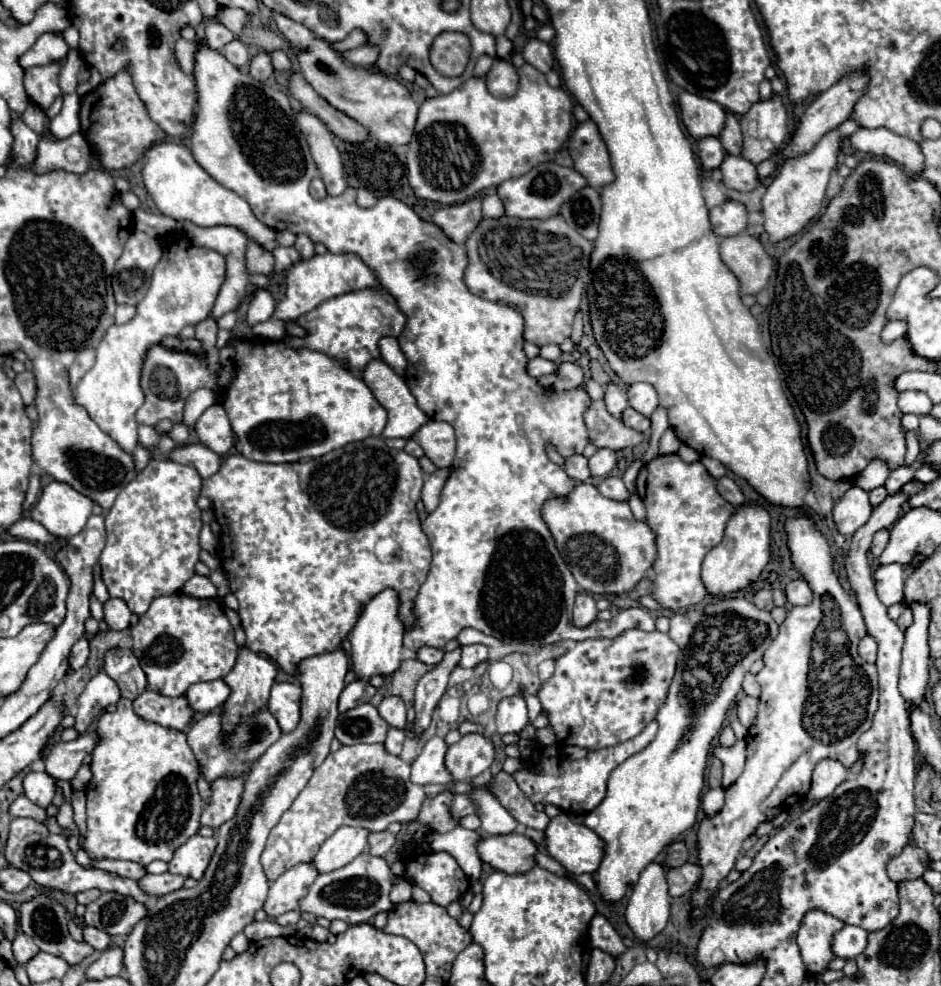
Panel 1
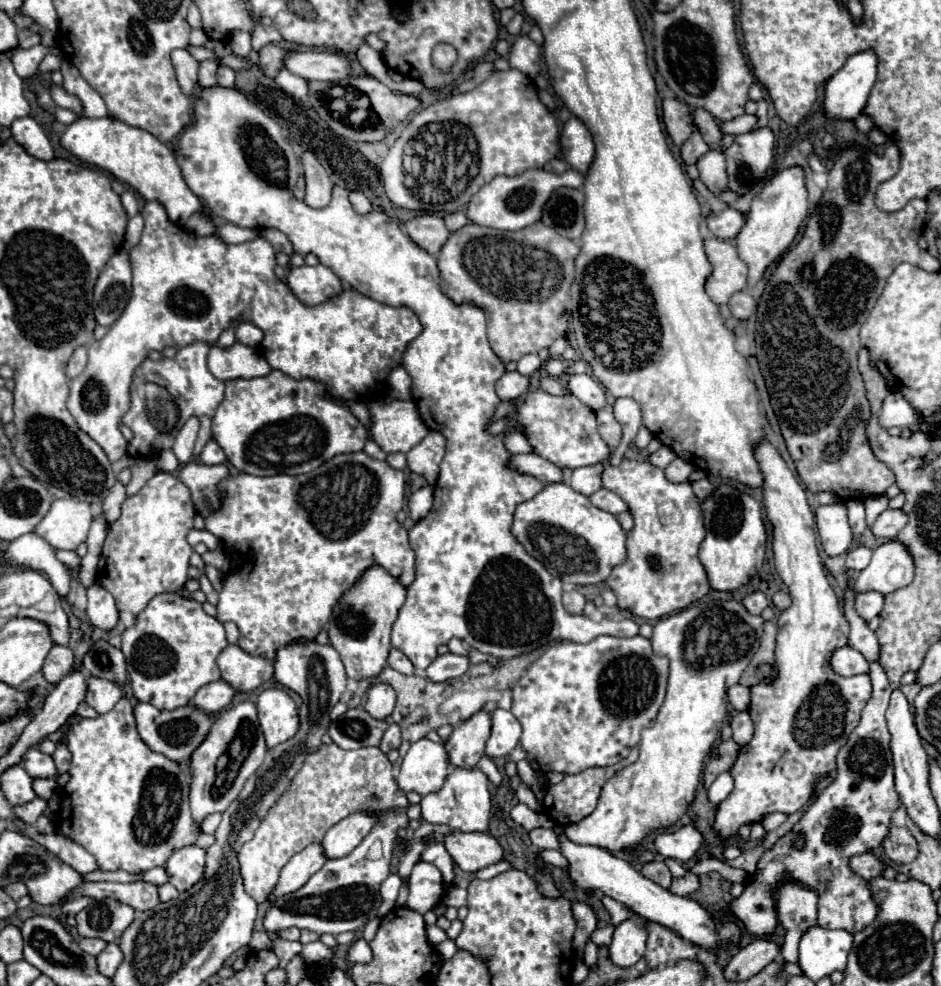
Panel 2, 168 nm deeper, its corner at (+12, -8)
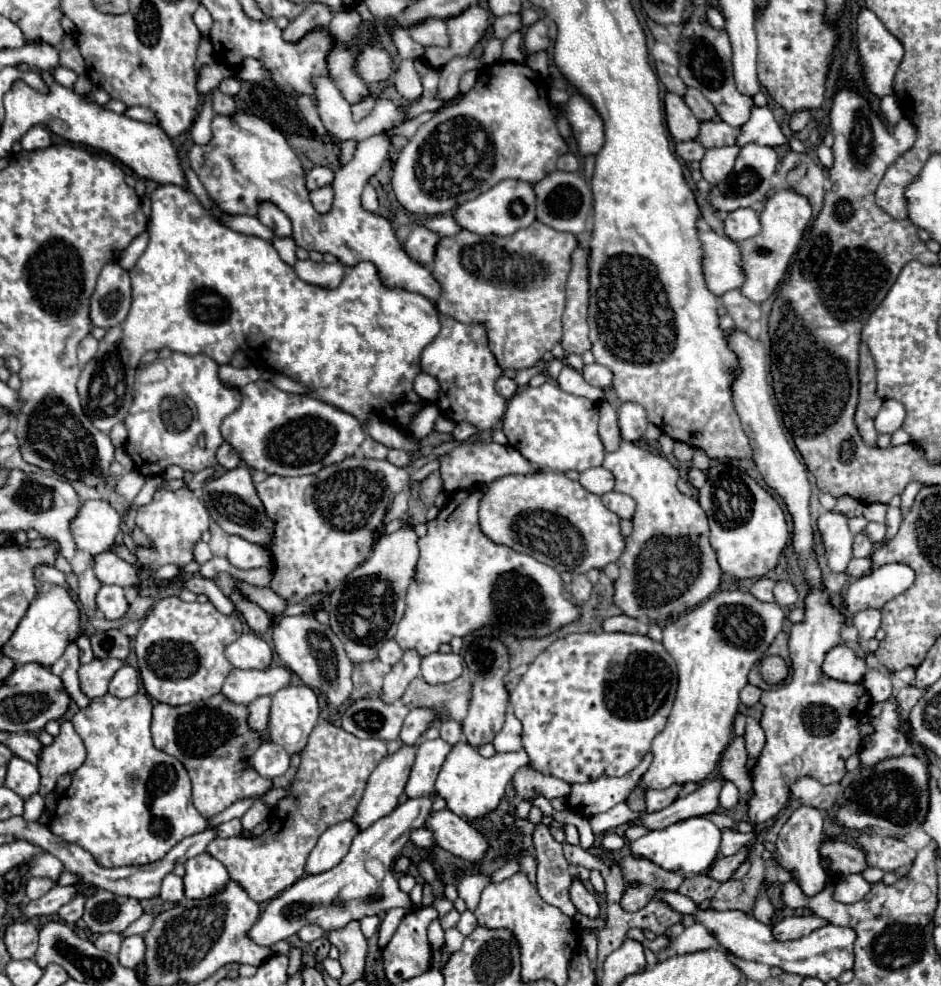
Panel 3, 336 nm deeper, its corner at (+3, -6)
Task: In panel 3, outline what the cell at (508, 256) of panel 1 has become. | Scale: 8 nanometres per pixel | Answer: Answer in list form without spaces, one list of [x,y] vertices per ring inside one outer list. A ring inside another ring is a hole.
[[[533,222],[509,238],[479,236],[469,230],[441,238],[431,268],[441,284],[437,310],[463,324],[483,324],[489,350],[503,370],[531,368],[553,344],[561,342],[569,256],[575,246],[573,234],[557,232],[541,222]]]

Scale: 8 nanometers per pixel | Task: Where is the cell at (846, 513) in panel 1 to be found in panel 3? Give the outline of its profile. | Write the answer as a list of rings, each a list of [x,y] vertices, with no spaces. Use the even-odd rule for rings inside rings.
[[[825,512],[817,520],[817,530],[825,548],[827,566],[831,572],[843,572],[853,558],[853,534],[847,528],[847,518],[837,512]]]

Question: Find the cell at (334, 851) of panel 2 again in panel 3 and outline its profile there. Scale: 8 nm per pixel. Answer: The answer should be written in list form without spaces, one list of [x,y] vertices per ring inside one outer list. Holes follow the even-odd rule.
[[[401,744],[399,750],[395,754],[389,754],[385,756],[379,766],[371,772],[369,776],[369,782],[367,782],[367,788],[365,788],[365,794],[361,798],[361,804],[353,816],[353,820],[359,824],[361,830],[369,828],[373,822],[377,822],[379,818],[391,814],[397,806],[397,800],[399,796],[403,794],[405,790],[405,784],[407,784],[407,778],[409,778],[409,772],[411,772],[411,766],[415,762],[415,754],[417,754],[417,746],[407,746],[407,744]]]

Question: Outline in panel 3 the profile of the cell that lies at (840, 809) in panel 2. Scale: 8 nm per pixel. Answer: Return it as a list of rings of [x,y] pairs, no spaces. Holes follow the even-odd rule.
[[[893,698],[873,704],[871,720],[875,726],[875,734],[865,740],[865,750],[861,752],[863,766],[875,766],[881,760],[905,754],[907,740],[901,732],[897,708],[899,706]]]

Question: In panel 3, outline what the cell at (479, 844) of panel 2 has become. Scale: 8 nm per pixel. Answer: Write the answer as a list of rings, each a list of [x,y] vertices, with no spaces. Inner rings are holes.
[[[449,808],[431,812],[423,826],[433,832],[435,844],[467,862],[479,862],[489,848],[485,836]]]

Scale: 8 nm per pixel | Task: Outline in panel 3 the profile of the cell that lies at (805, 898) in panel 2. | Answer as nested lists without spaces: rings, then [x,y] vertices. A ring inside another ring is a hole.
[[[799,806],[783,824],[775,842],[779,864],[793,874],[793,880],[803,888],[807,896],[821,892],[827,882],[827,872],[821,866],[821,858],[819,858],[821,840],[823,840],[823,812],[813,806]]]

